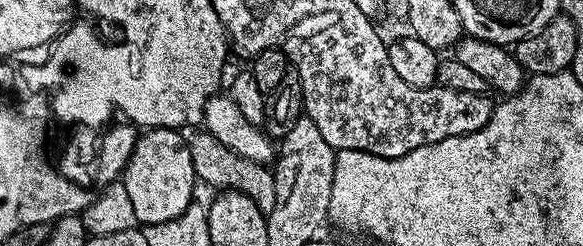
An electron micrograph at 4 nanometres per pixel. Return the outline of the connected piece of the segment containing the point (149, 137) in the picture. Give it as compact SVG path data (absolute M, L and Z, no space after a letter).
M166 126L149 128L138 137L133 154L129 158L123 173L123 183L129 196L138 223L145 226L163 224L167 220L175 220L189 206L194 205L193 182L198 181L195 168L191 164L191 152L186 135L180 129L169 130Z

